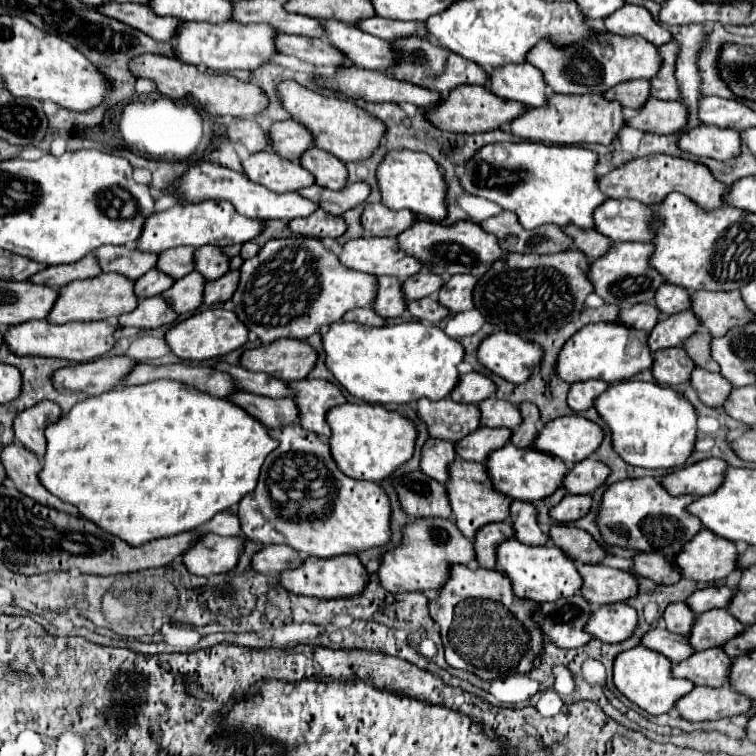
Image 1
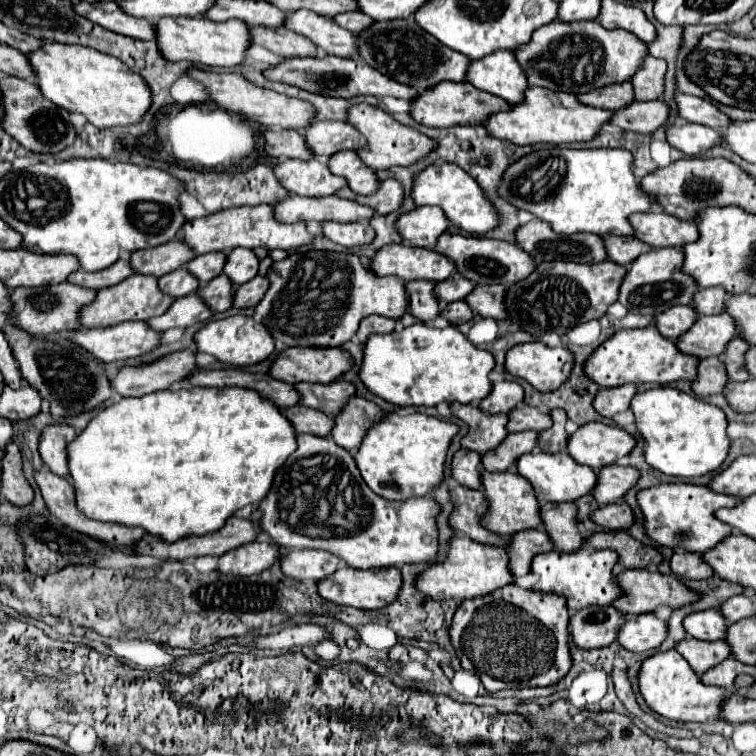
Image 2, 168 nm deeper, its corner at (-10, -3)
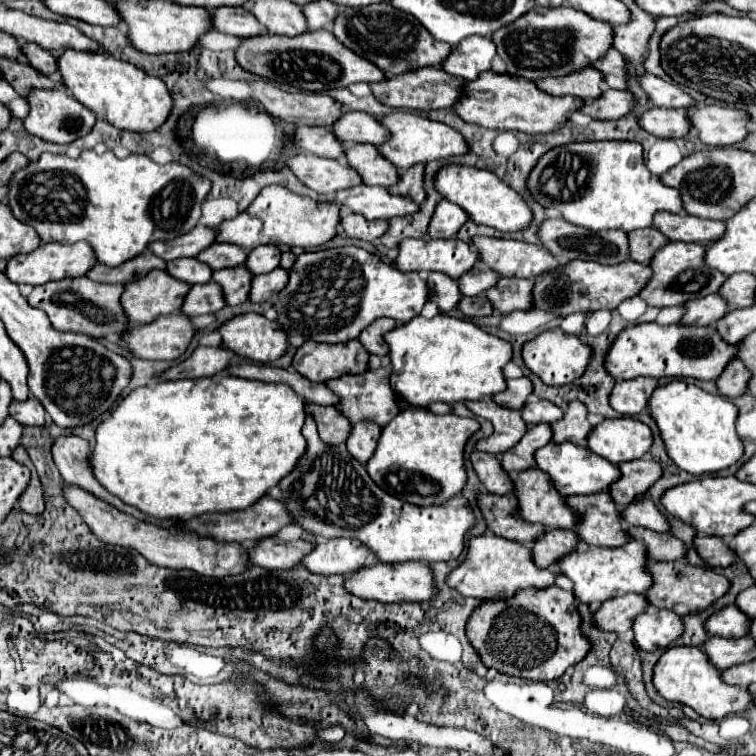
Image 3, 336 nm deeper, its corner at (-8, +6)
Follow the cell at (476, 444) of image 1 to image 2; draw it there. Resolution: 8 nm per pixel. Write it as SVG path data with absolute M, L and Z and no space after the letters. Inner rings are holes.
M518 432L510 434L498 450L482 456L482 466L488 472L506 472L516 464L522 454L532 452L538 446L538 432Z

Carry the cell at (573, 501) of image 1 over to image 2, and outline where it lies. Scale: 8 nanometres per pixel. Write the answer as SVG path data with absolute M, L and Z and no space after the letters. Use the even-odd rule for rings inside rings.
M622 502L622 504L598 508L592 514L592 520L608 530L628 530L634 524L634 512L626 502Z

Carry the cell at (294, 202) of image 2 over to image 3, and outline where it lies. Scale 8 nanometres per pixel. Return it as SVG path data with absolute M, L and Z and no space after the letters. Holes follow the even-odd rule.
M356 185L352 189L342 189L334 197L336 205L342 205L350 213L360 213L366 219L390 219L396 215L416 213L418 205L408 197L390 195L388 189Z

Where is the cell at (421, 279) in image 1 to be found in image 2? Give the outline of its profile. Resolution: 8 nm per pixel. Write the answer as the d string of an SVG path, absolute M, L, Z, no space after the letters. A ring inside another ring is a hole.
M464 276L448 278L446 282L438 284L438 298L442 298L442 302L448 304L448 302L464 300L472 290L474 290L474 284L468 278Z

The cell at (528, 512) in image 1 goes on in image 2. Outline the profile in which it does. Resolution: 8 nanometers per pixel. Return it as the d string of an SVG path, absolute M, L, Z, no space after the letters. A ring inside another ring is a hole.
M542 502L540 516L546 532L560 552L576 552L584 546L586 536L582 536L578 530L578 508L574 502Z

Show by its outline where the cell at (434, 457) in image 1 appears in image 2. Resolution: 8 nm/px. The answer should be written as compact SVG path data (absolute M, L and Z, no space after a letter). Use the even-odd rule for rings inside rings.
M460 448L452 460L452 476L462 486L480 490L482 488L480 466L482 466L482 456L478 452L470 452L470 450Z

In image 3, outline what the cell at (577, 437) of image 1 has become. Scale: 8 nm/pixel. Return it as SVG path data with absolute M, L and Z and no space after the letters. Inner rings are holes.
M632 417L604 419L586 437L586 447L614 465L644 457L650 445L652 431Z

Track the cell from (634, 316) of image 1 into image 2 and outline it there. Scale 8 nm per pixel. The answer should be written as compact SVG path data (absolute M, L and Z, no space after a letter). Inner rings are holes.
M672 306L670 310L658 314L656 326L664 338L676 340L690 330L696 318L698 318L698 312L692 306Z

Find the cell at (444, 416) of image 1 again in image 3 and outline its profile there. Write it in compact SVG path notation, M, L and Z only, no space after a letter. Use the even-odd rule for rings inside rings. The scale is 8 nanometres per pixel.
M470 401L464 403L474 415L480 415L484 419L488 419L494 425L494 433L486 439L480 439L476 443L478 451L486 451L486 453L502 453L508 451L510 447L514 447L520 437L526 433L526 423L520 417L520 411L512 411L512 409L504 409L500 405L496 405L494 401Z

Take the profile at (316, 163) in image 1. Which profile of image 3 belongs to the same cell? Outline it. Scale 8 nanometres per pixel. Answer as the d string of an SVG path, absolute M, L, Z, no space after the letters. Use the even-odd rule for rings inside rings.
M354 145L344 153L346 163L360 173L364 185L390 187L398 181L396 167L384 159L374 145Z

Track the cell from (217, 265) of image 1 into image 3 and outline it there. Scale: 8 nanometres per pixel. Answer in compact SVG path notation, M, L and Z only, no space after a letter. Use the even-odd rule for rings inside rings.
M262 245L256 247L252 251L248 251L248 257L244 261L244 267L252 273L270 273L272 269L276 269L280 263L280 251L276 245Z

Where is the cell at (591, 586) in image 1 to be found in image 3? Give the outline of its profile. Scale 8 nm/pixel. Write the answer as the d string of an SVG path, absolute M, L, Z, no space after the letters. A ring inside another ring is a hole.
M650 561L646 569L652 577L652 587L644 593L648 603L658 609L670 609L678 615L698 613L698 611L706 609L714 599L722 597L730 587L730 583L724 575L718 575L706 567L692 567L686 561L674 561L674 563L660 563L660 561L652 563Z

